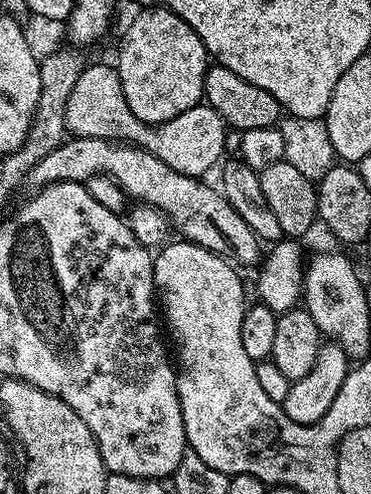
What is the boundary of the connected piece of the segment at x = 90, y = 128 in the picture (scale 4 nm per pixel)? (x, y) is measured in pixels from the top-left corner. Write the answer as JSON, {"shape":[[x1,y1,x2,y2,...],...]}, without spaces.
{"shape":[[91,62,85,66,70,93,70,101,66,101,64,130,69,136,78,139,111,139,124,145,140,147,143,151,154,153,154,157,170,165,170,169,193,177,207,176,207,171,225,158,224,142,230,134,224,118,207,105,186,109,186,113,178,113,178,117,170,117,170,121,165,123,153,125,138,121,138,117,134,117,134,112,130,110,130,105,126,105,126,93,122,93,120,74,111,62]]}

